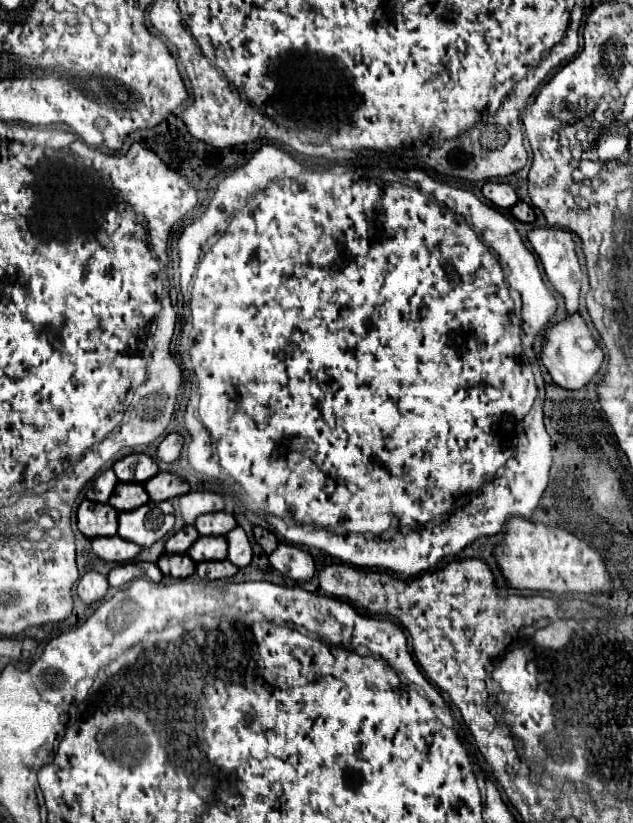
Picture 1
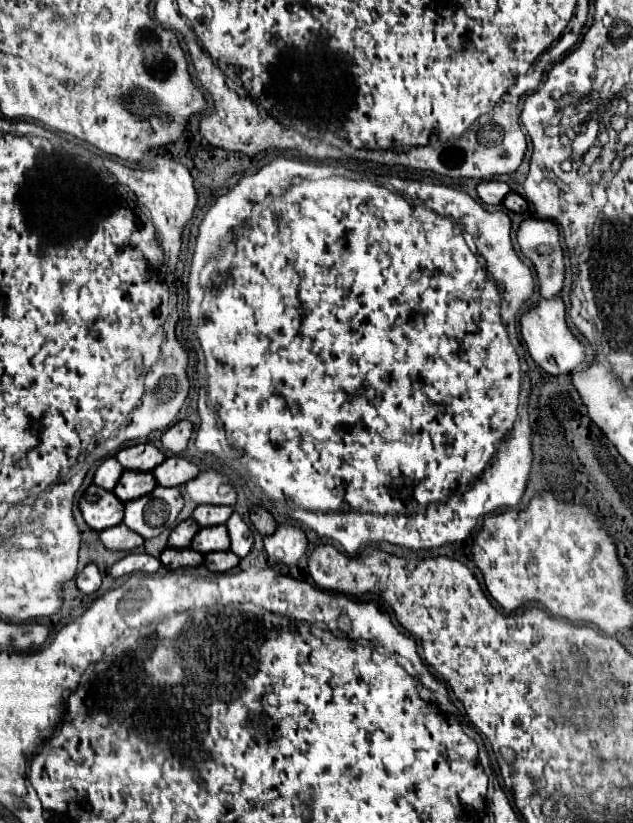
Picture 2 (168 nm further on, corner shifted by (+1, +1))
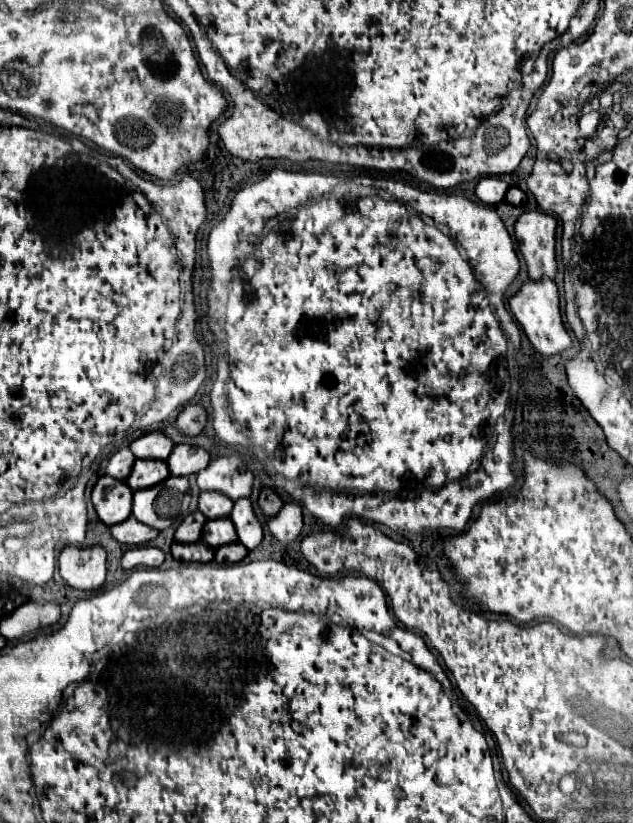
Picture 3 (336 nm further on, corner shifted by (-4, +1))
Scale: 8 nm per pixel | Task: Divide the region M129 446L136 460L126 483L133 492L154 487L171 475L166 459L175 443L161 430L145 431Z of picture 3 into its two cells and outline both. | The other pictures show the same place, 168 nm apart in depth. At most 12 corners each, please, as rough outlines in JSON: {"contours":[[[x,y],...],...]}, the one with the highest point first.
{"contours":[[[161,430],[129,444],[136,459],[166,462],[175,443]],[[136,459],[126,483],[134,492],[170,475],[166,462]]]}

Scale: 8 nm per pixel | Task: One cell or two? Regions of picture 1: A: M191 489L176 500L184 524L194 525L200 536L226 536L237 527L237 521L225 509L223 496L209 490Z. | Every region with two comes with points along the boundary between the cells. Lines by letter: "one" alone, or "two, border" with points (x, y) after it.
A: two, border (223, 511), (201, 513), (194, 520), (194, 524)

